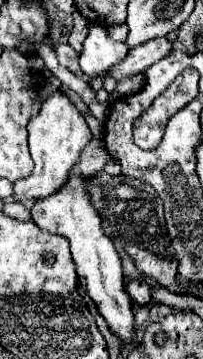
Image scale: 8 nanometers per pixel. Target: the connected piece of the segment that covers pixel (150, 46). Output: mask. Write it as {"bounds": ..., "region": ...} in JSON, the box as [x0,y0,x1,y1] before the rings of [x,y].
{"bounds":[89,38,171,92],"region":[[[155,38],[155,40],[147,40],[139,46],[135,46],[133,50],[129,50],[127,58],[123,58],[123,62],[119,62],[119,66],[113,66],[103,78],[91,78],[89,88],[93,92],[103,88],[103,80],[107,76],[115,78],[119,82],[119,78],[127,78],[131,74],[137,72],[145,72],[151,64],[155,64],[157,60],[161,60],[167,52],[171,50],[171,44],[167,42],[167,38]]]}

